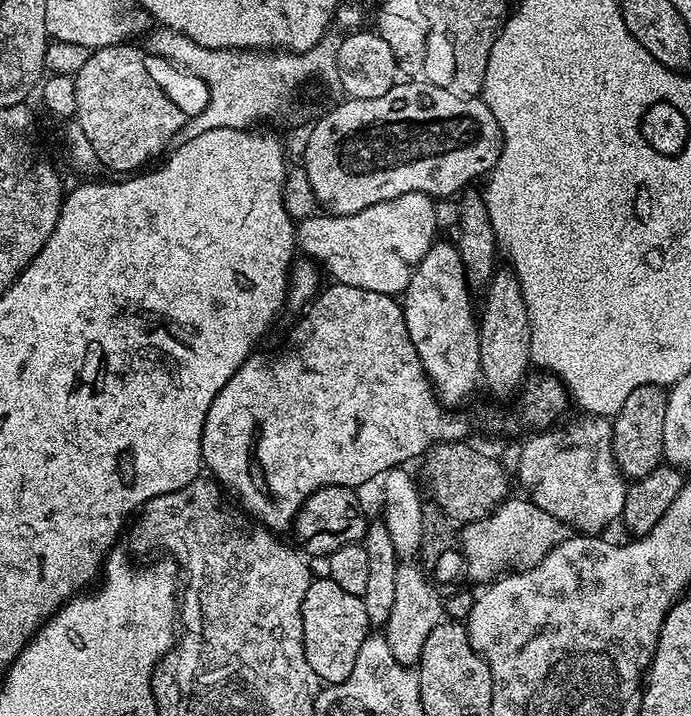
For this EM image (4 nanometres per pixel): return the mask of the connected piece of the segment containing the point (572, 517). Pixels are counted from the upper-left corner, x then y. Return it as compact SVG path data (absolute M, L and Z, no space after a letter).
M591 414L576 420L565 428L553 426L547 430L532 434L520 448L520 484L525 488L527 499L568 524L572 530L580 534L600 534L607 524L617 523L624 509L624 499L628 493L625 477L620 475L620 467L612 453L612 422L611 419Z

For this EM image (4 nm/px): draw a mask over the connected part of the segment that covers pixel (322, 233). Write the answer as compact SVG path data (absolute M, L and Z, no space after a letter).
M410 192L366 206L358 214L306 216L296 224L298 248L328 270L335 283L396 298L408 289L418 262L422 262L437 239L436 204L424 192Z

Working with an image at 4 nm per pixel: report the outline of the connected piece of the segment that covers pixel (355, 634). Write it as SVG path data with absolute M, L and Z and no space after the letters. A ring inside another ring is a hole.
M327 578L313 579L310 590L306 590L306 598L302 598L302 630L306 662L310 662L310 670L318 674L320 681L329 685L350 678L358 650L362 650L362 642L370 634L363 599L346 594L338 582Z

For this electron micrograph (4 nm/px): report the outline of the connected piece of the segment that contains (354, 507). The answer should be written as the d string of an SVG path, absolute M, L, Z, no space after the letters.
M326 486L314 490L305 498L298 514L292 520L290 529L291 535L296 535L295 543L305 557L327 558L334 554L334 550L338 550L338 546L363 541L370 516L369 513L364 513L364 508L356 495L353 489L346 486Z

